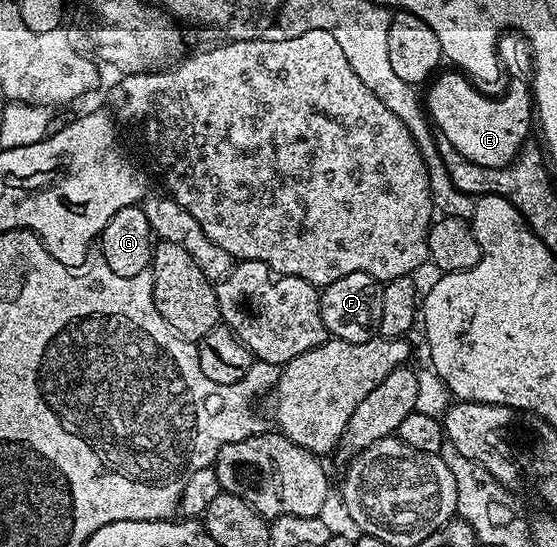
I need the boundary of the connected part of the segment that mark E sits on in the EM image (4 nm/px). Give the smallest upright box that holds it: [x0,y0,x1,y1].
[423,69,535,167]

